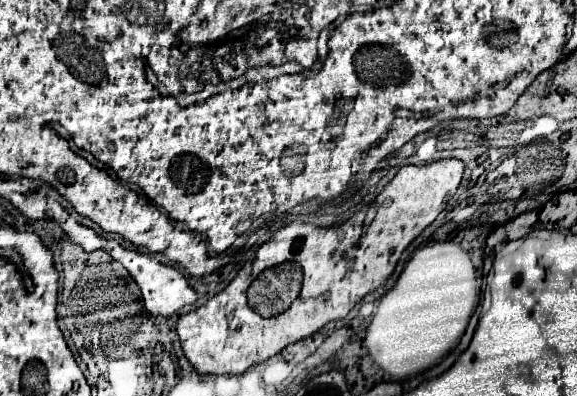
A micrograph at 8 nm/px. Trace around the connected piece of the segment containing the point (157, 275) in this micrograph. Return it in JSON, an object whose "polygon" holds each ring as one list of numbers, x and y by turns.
{"polygon":[[87,230,85,232,85,252,93,252,93,250,105,250,105,252,109,252,111,258,119,260,129,270,129,274,133,276,133,280,139,284,139,288,143,292,145,308,147,308,147,312,151,316,171,316,179,308,183,308,187,304,193,304,197,300,197,294,189,286,189,282,185,280,183,272,177,270,177,268,173,268,173,266,161,264,155,256,147,256,147,254,137,252,137,250,127,250,119,242,105,240,105,238,97,236,93,230]]}

